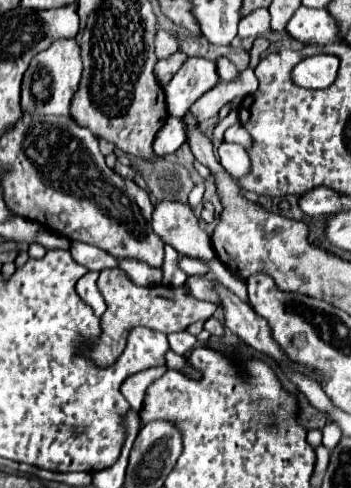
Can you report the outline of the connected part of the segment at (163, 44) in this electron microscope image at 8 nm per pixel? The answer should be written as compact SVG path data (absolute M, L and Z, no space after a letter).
M158 31L156 35L156 55L158 59L164 59L164 57L170 57L172 53L180 51L180 43L178 43L178 37L168 33L168 31Z

